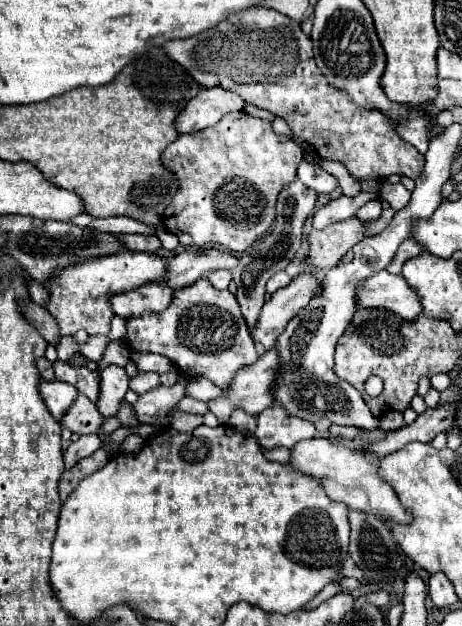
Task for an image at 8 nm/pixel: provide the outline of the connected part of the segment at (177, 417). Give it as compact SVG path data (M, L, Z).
M181 410L173 412L171 418L169 418L169 422L171 422L171 426L173 426L175 430L181 430L181 432L185 432L185 430L193 430L193 428L197 428L197 426L203 424L201 416L191 418L191 414L185 414L185 412L181 412Z

